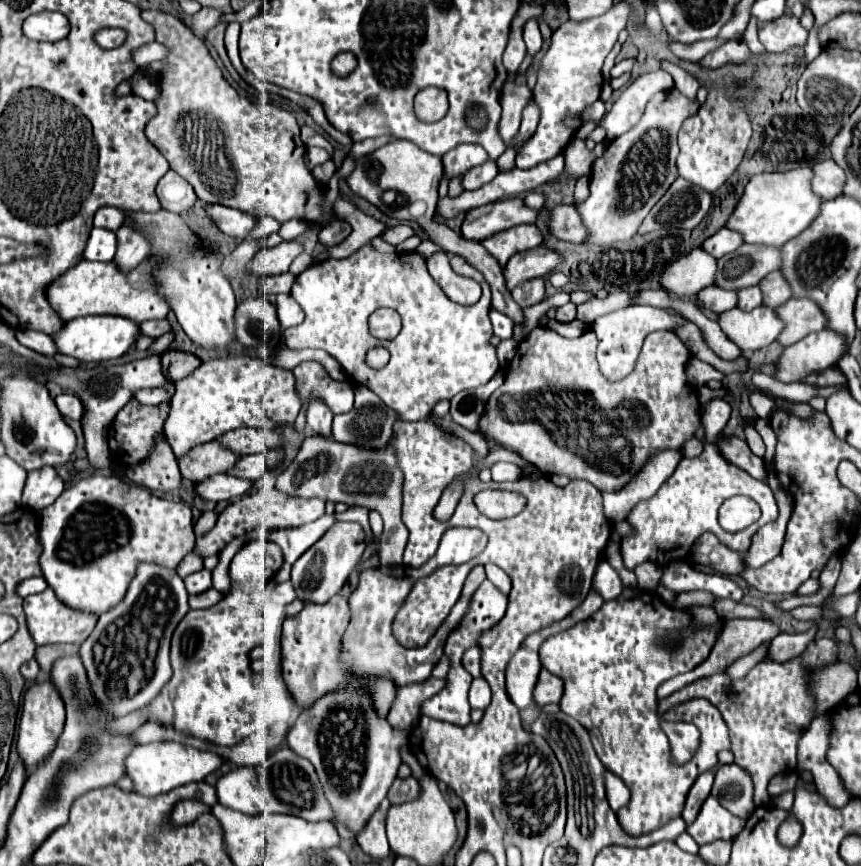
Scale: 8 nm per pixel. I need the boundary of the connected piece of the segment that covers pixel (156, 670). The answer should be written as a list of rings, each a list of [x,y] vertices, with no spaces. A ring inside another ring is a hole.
[[[139,564],[137,576],[133,578],[127,596],[123,598],[123,602],[119,606],[115,606],[113,610],[109,610],[107,614],[103,614],[95,626],[95,630],[91,632],[91,636],[81,644],[81,660],[87,668],[87,676],[91,680],[91,688],[95,692],[95,696],[99,698],[99,702],[107,708],[107,712],[113,718],[125,716],[133,710],[139,710],[143,706],[147,706],[157,694],[159,690],[169,682],[171,678],[171,664],[169,664],[169,646],[171,646],[171,636],[175,632],[175,626],[181,622],[181,618],[189,612],[189,594],[185,590],[183,580],[177,576],[175,570],[167,570],[155,564]],[[163,588],[163,594],[161,594]],[[121,624],[121,630],[141,630],[145,634],[145,640],[149,642],[147,646],[153,648],[155,652],[149,652],[149,658],[153,656],[153,674],[149,674],[149,680],[143,688],[139,688],[135,694],[125,694],[125,696],[117,696],[117,694],[109,694],[109,684],[103,680],[103,676],[99,674],[97,666],[95,666],[95,658],[93,658],[93,646],[101,640],[101,636],[107,632],[109,626]]]

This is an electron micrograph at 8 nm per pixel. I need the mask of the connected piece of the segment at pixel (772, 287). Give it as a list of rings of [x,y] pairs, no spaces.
[[[781,272],[767,274],[767,278],[759,282],[759,288],[763,290],[763,304],[773,306],[773,308],[783,306],[793,296],[791,286],[787,286],[787,280],[783,278]]]

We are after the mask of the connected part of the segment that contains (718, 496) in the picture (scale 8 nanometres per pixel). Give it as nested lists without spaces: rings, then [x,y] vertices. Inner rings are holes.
[[[705,442],[701,456],[683,458],[675,474],[667,482],[663,482],[657,494],[649,500],[639,502],[631,510],[627,522],[631,524],[633,534],[625,536],[623,540],[623,548],[621,548],[623,564],[627,570],[635,570],[643,562],[667,564],[669,560],[673,560],[673,552],[675,558],[681,558],[681,554],[689,554],[695,540],[707,530],[713,530],[713,534],[717,534],[723,540],[723,544],[739,544],[739,552],[747,552],[751,548],[753,534],[763,524],[775,522],[777,516],[779,516],[779,508],[771,488],[765,482],[751,478],[747,472],[727,462],[723,454],[719,454],[719,446],[715,442]],[[737,494],[753,498],[761,506],[761,518],[755,524],[751,524],[747,530],[743,530],[743,534],[729,534],[719,526],[717,510],[727,498]]]

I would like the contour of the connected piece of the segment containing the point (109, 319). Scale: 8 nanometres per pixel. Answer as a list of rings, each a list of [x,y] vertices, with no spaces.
[[[101,314],[101,316],[83,316],[83,318],[69,320],[67,326],[59,334],[55,334],[53,340],[61,354],[75,356],[83,362],[101,362],[101,360],[113,360],[113,358],[123,356],[137,342],[139,334],[141,330],[137,322],[123,316]]]

